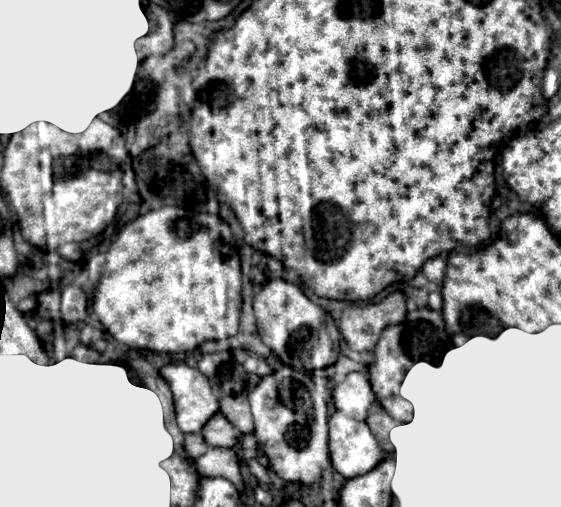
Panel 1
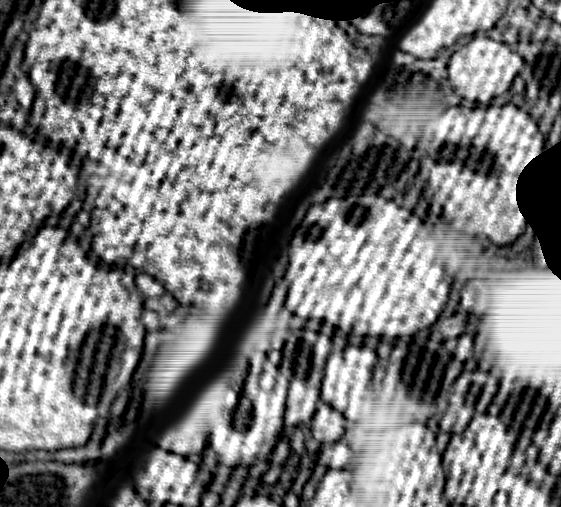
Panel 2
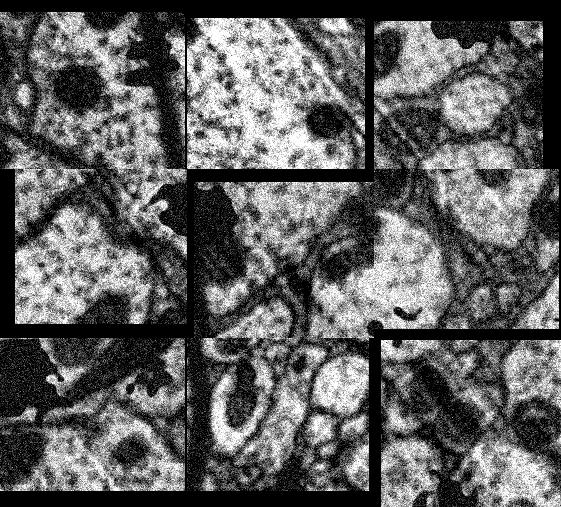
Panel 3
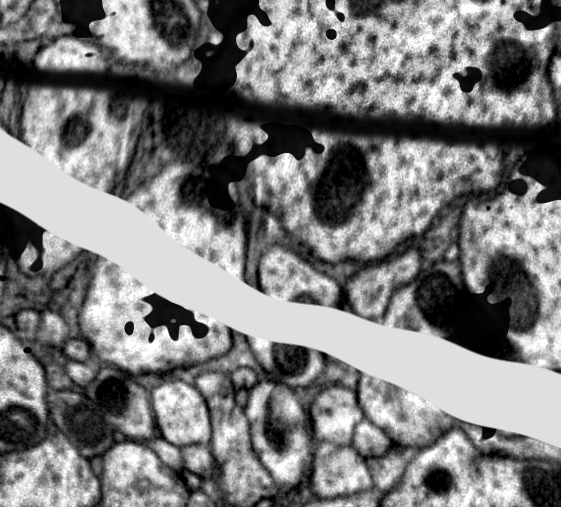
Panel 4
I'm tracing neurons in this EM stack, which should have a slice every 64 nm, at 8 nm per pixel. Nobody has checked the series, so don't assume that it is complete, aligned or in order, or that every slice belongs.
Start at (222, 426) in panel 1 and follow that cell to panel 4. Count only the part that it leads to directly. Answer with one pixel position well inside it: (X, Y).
(197, 461)

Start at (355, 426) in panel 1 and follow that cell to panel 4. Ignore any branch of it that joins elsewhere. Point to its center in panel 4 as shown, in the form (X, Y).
(339, 473)

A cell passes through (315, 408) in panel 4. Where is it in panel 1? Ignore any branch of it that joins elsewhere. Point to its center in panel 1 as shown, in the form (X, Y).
(352, 397)

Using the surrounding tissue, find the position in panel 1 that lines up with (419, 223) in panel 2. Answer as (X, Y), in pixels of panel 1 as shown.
(124, 236)

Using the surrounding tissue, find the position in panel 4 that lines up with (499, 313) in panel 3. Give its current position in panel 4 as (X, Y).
(36, 337)

